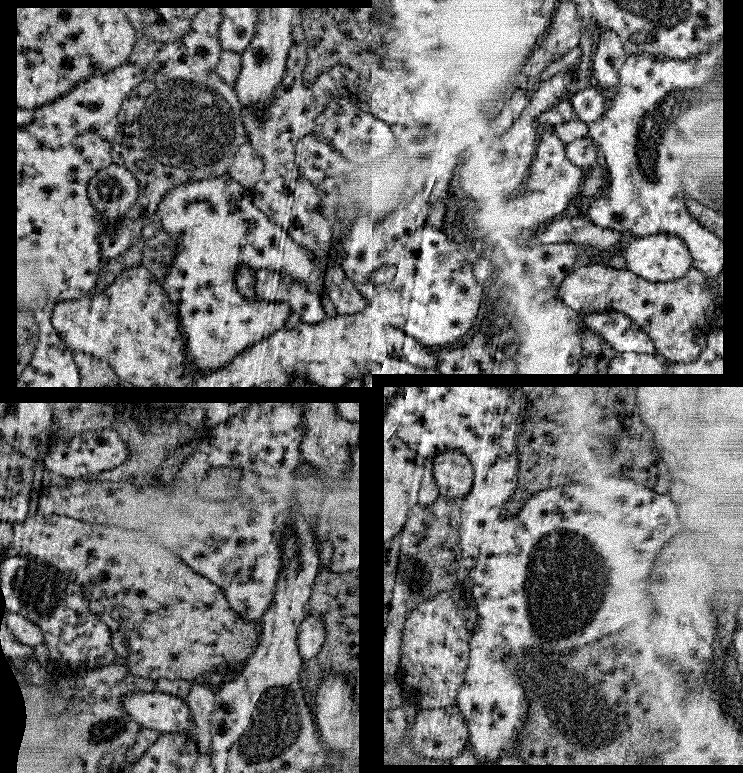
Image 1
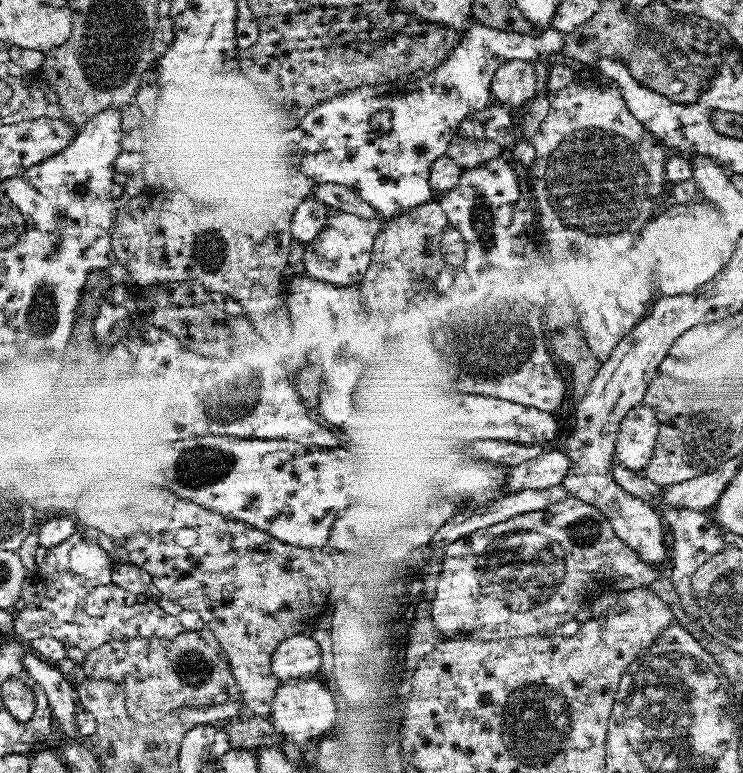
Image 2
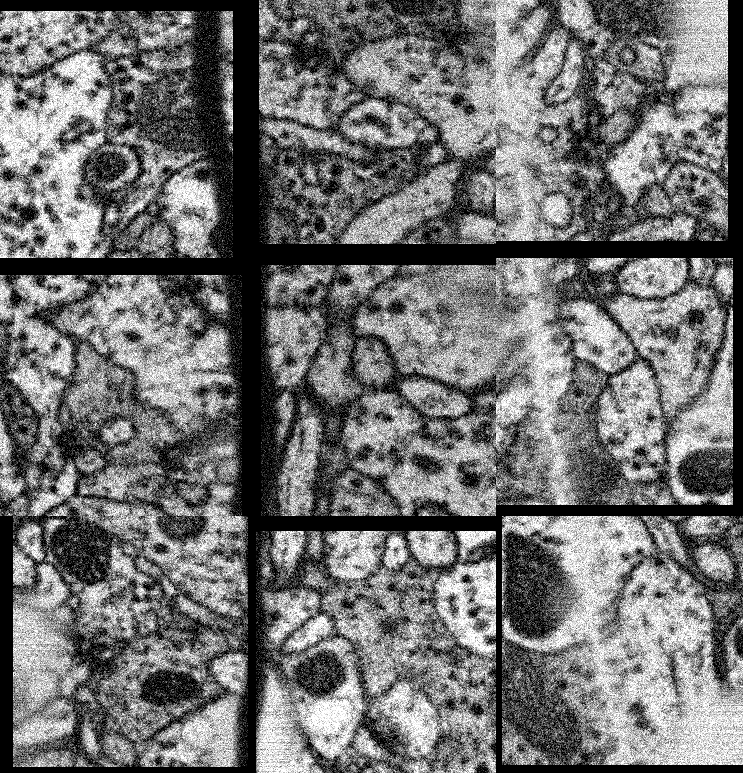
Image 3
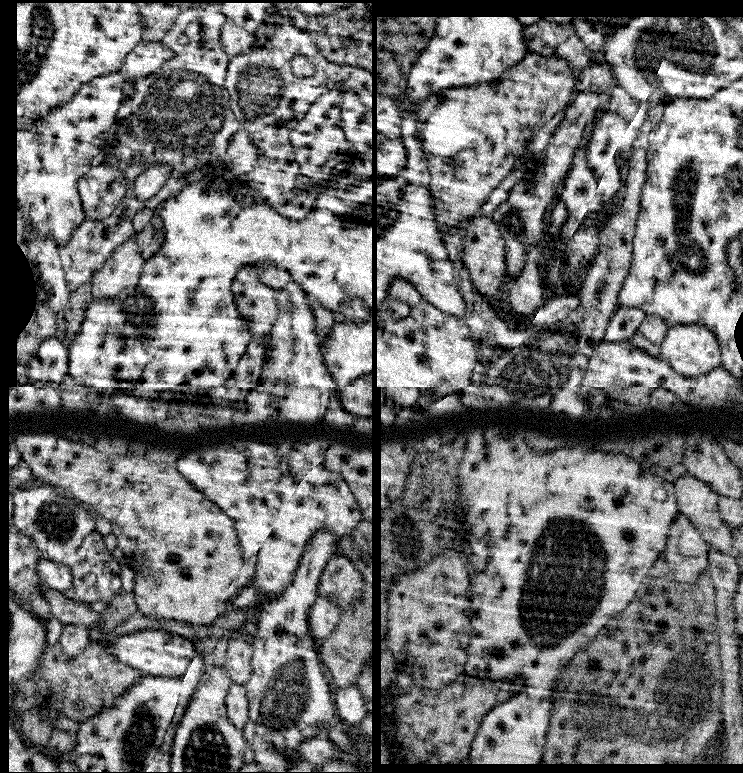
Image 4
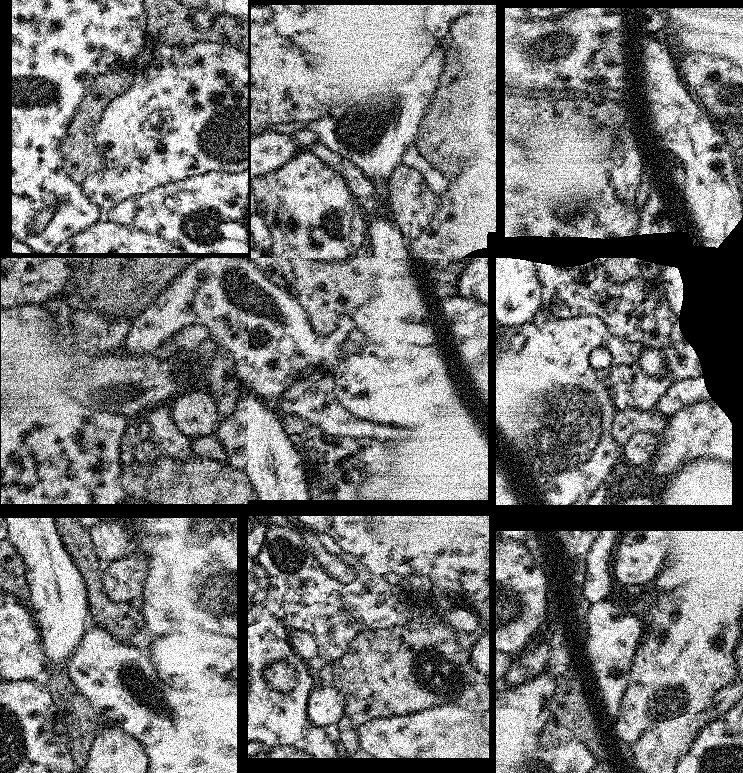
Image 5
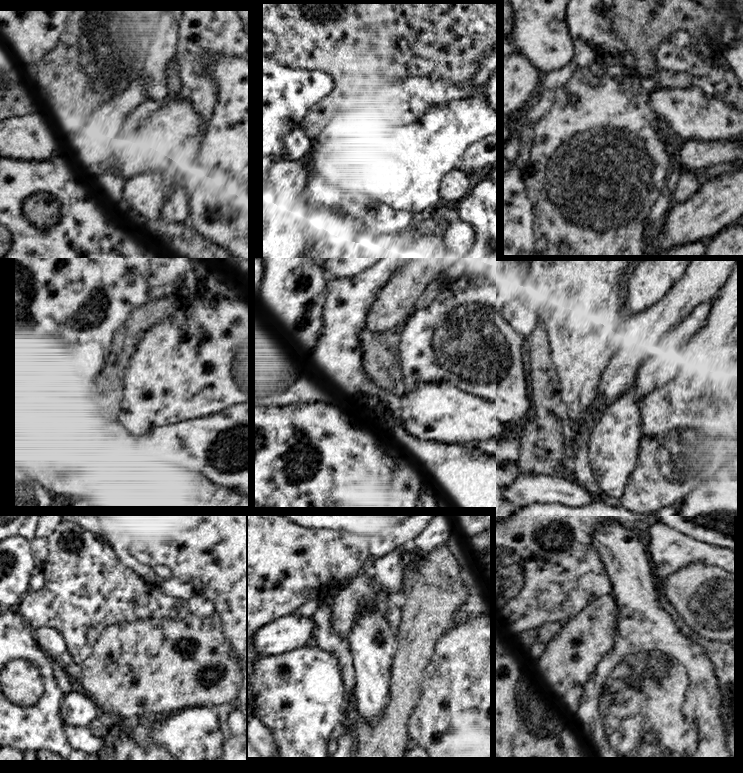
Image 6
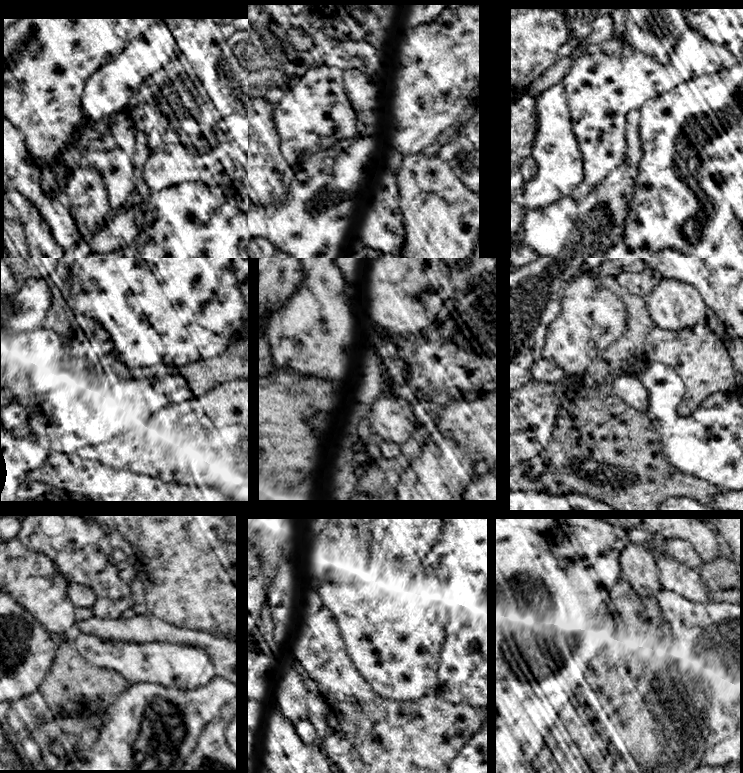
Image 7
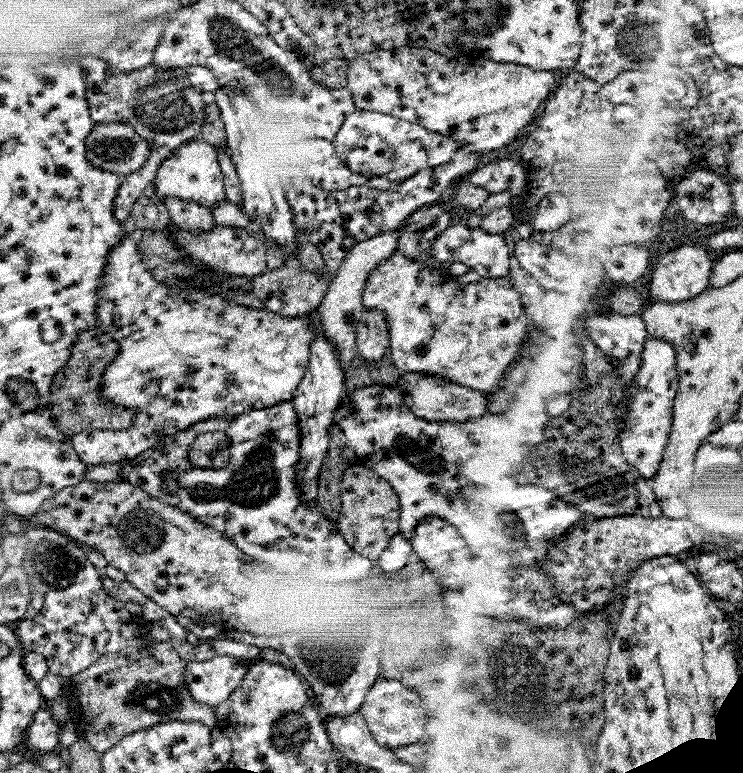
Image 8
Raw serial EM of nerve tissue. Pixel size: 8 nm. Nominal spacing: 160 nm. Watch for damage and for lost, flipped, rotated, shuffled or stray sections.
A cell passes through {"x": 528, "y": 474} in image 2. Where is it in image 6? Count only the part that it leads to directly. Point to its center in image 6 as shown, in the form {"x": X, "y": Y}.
{"x": 527, "y": 488}

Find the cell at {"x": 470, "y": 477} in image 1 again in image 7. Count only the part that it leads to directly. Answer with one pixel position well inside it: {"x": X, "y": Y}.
{"x": 393, "y": 418}

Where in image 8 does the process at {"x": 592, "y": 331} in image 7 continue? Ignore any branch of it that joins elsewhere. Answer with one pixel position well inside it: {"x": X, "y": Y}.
{"x": 715, "y": 335}

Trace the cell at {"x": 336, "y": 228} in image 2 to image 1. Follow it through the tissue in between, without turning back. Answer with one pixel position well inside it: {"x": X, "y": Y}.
{"x": 426, "y": 288}

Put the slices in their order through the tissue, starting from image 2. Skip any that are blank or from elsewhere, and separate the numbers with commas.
2, 6, 5, 8, 3, 1, 4, 7

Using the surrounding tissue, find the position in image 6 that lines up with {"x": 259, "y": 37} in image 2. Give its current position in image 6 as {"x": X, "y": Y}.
{"x": 272, "y": 38}

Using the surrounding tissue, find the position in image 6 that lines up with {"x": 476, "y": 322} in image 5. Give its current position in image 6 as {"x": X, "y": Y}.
{"x": 514, "y": 77}

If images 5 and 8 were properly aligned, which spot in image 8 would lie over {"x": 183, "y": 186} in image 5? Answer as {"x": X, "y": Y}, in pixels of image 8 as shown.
{"x": 174, "y": 447}

